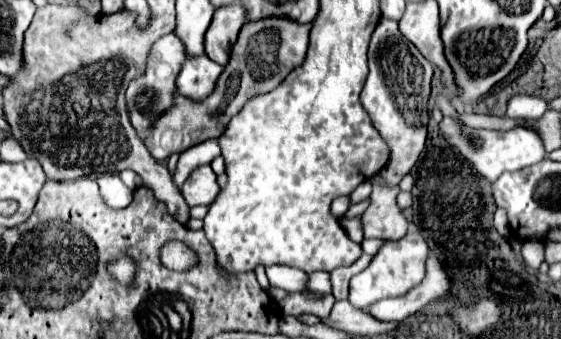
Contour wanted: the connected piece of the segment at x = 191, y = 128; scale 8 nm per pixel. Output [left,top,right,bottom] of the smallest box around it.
[144,18,312,162]

